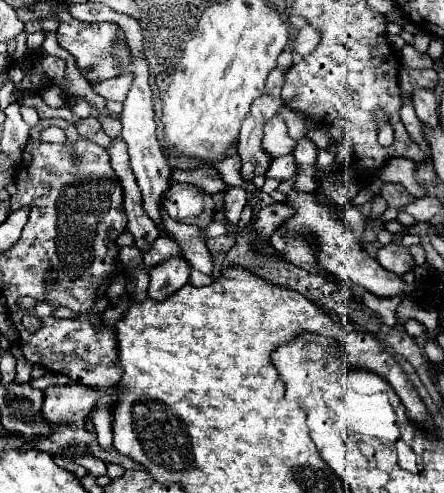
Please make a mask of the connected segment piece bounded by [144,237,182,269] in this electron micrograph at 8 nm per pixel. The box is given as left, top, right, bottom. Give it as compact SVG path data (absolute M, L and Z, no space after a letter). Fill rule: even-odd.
M158 237L150 245L150 251L144 253L144 265L146 265L146 269L152 269L152 267L160 265L160 261L166 261L168 257L182 257L180 247L170 237Z

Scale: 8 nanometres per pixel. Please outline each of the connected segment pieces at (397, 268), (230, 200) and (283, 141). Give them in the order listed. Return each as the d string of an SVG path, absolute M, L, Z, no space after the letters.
M386 245L378 251L378 263L396 275L404 275L414 267L414 257L404 245Z
M231 187L225 195L225 217L231 224L236 224L244 206L247 203L247 194L240 187Z
M276 115L272 117L272 121L268 121L264 125L264 149L268 155L272 157L282 157L282 155L288 155L294 151L296 147L296 141L288 135L288 129L286 129L286 123L282 119L282 115Z

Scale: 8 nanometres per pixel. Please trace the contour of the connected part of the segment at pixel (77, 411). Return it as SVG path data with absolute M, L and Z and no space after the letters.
M70 383L64 387L48 387L44 391L42 413L50 423L70 423L80 425L96 407L104 393L100 389Z

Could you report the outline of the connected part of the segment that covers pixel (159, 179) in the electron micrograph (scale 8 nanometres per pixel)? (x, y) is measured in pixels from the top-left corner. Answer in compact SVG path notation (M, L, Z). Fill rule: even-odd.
M134 59L130 61L128 67L122 69L122 73L134 73L134 83L132 89L128 91L128 97L124 101L124 111L122 111L122 137L128 145L132 169L138 181L138 187L144 197L144 211L148 217L156 223L156 227L162 231L162 207L160 207L160 197L170 189L172 183L172 169L170 163L162 151L162 145L156 139L156 123L154 123L154 109L152 109L152 91L148 87L148 63L144 59Z

